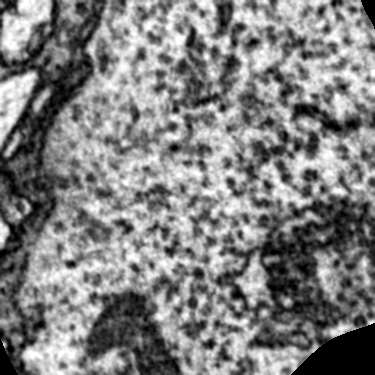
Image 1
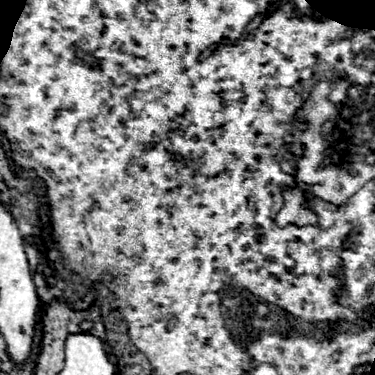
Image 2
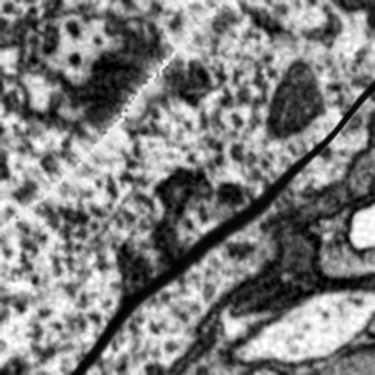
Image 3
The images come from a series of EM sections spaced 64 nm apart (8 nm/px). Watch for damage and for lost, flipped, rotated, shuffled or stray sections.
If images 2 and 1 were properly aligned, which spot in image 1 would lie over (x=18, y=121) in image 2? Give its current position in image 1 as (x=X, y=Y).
(x=123, y=17)

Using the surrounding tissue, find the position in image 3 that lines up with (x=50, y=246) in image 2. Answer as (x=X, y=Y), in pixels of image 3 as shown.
(x=277, y=287)

